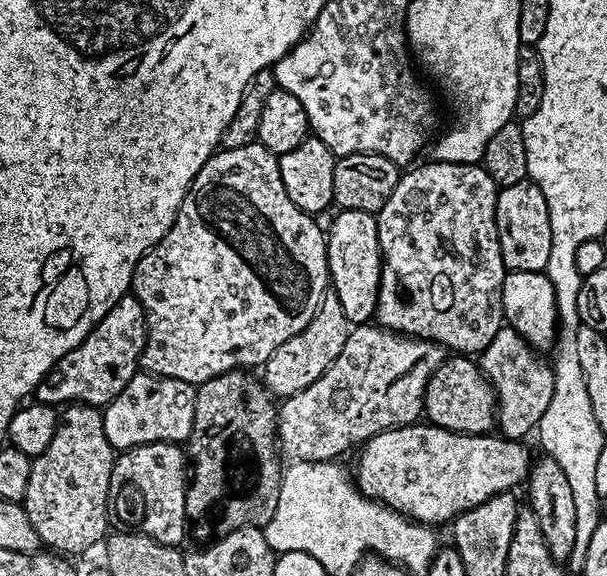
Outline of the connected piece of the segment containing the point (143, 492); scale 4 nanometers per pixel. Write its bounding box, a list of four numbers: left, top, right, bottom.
[111,442,189,546]

